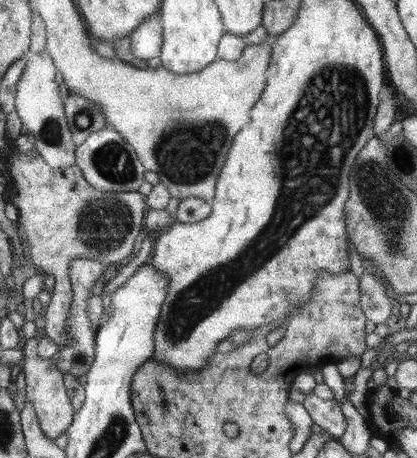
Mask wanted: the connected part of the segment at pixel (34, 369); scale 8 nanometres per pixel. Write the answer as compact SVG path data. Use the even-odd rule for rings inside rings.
M35 338L24 340L20 347L23 352L23 367L26 376L26 398L33 404L41 430L49 440L55 441L58 436L65 434L71 426L73 415L76 413L71 406L65 385L63 373L51 359L43 359L36 352L38 341Z

